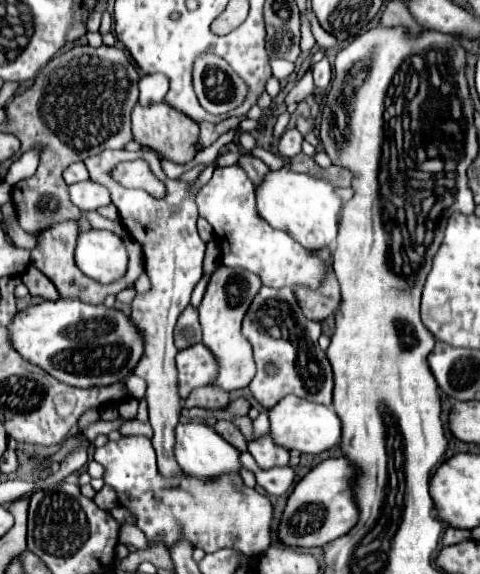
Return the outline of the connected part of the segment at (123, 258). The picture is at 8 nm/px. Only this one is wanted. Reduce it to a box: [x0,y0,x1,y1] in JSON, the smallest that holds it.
[74,231,128,283]

